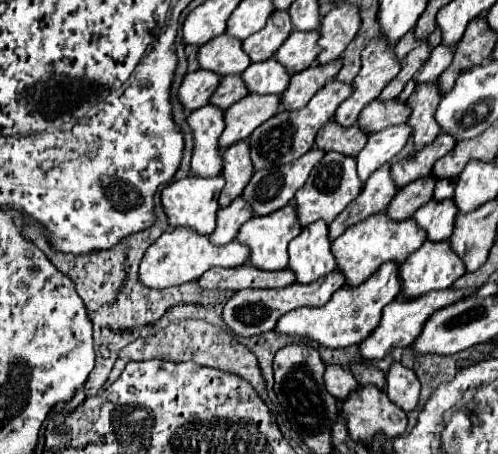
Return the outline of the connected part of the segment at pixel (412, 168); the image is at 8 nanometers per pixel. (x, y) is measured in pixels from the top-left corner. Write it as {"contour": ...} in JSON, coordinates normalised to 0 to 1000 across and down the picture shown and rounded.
{"contour":[[[880,297],[863,319],[855,319],[847,333],[831,337],[831,346],[815,346],[787,363],[787,390],[799,412],[819,407],[823,399],[835,399],[843,390],[855,390],[867,381],[871,359],[892,346],[908,324],[916,319],[916,306],[904,297]]]}

